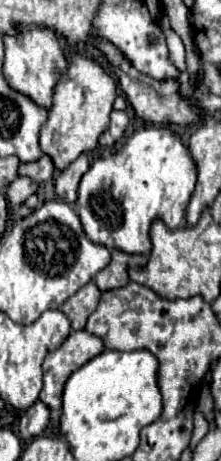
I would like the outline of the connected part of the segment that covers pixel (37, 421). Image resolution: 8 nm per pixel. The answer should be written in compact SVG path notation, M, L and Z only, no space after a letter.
M36 400L26 412L24 416L20 418L20 438L28 440L28 438L36 438L44 432L46 424L48 424L48 418L50 418L50 408L44 406L44 402Z

